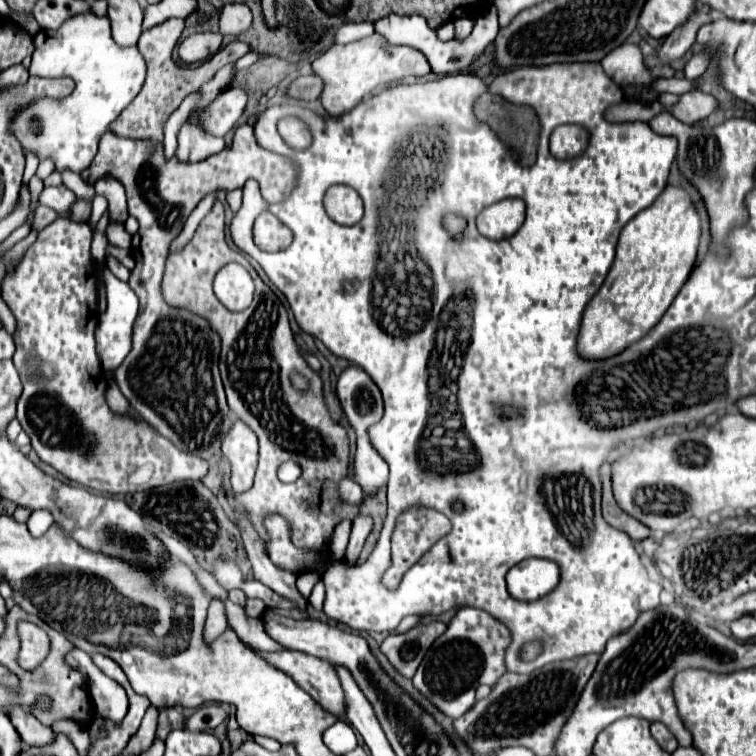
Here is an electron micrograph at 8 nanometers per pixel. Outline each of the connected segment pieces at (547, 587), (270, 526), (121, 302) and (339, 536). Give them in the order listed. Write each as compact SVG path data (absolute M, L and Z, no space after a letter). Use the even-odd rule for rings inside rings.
M527 558L509 570L509 594L523 602L547 596L559 584L559 566L553 560Z
M267 514L263 518L263 528L267 530L267 552L269 558L273 560L275 566L285 568L285 570L293 570L299 568L303 562L315 562L317 554L315 552L307 552L307 550L297 550L291 544L291 526L289 520L281 518L279 514Z
M107 266L103 268L103 280L105 280L105 292L107 292L107 310L99 316L99 326L95 330L97 356L101 360L101 366L105 366L105 370L109 370L109 368L115 370L117 366L121 366L121 362L127 358L127 354L131 350L133 324L135 324L137 310L139 310L139 298L137 298L137 294L133 294L131 286L127 282L121 282L119 278L115 278Z
M341 520L333 532L333 540L331 540L331 554L337 560L345 558L345 550L347 550L347 542L349 542L349 534L351 534L351 520Z

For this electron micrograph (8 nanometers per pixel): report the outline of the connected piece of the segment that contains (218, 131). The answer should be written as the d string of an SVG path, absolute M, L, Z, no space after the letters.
M229 88L199 114L199 124L215 136L225 136L241 118L245 106L247 92L243 88Z

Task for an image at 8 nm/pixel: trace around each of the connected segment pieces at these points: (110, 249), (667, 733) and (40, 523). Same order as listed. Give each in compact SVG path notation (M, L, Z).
M108 245L106 252L111 256L115 257L119 262L121 262L130 271L135 267L135 260L132 253L129 250L119 248L113 245Z
M653 722L653 724L651 724L651 734L653 734L653 738L655 738L667 752L673 752L673 750L679 746L677 738L673 736L673 732L671 732L663 722Z
M35 510L35 512L31 514L31 518L27 520L29 532L31 532L33 536L45 534L51 524L53 524L53 514L49 514L47 510Z

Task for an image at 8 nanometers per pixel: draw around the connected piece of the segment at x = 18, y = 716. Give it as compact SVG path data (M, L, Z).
M15 706L9 710L9 718L17 728L19 736L29 746L45 746L53 740L53 730L43 726L33 714L31 706Z

